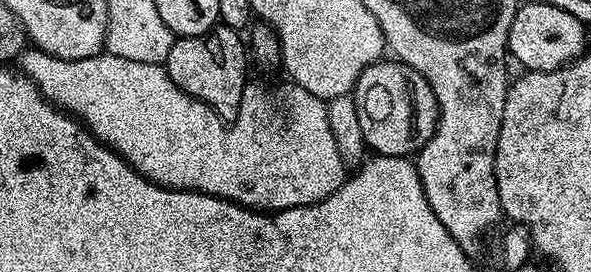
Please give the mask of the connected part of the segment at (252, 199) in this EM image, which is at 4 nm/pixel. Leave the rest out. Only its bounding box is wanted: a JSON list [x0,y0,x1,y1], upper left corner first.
[19,47,347,211]

